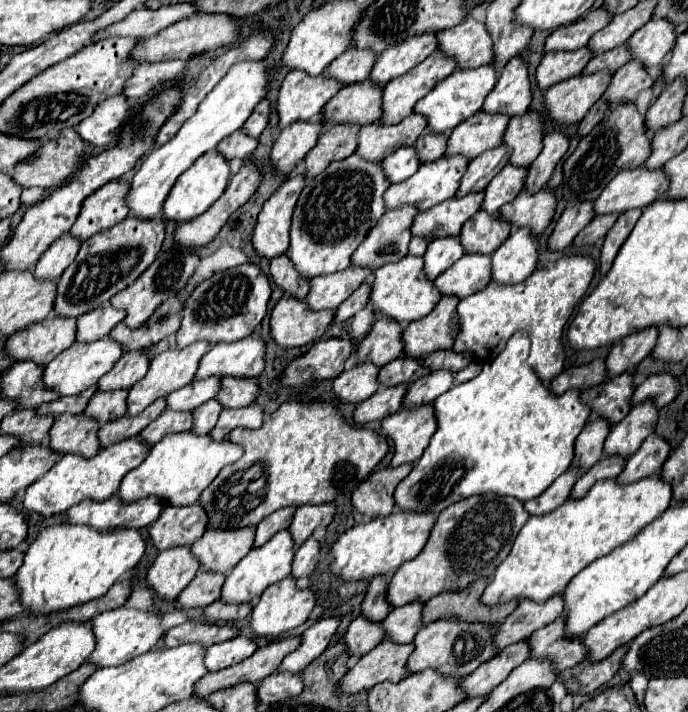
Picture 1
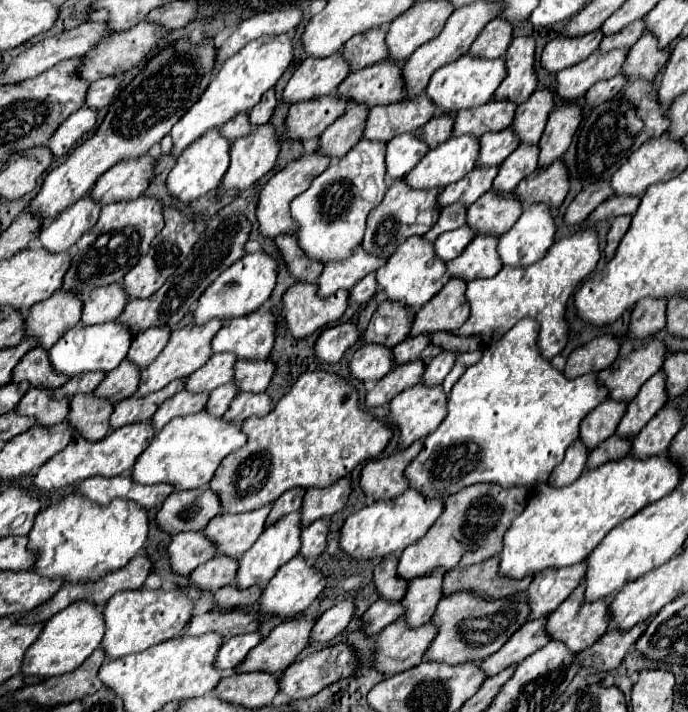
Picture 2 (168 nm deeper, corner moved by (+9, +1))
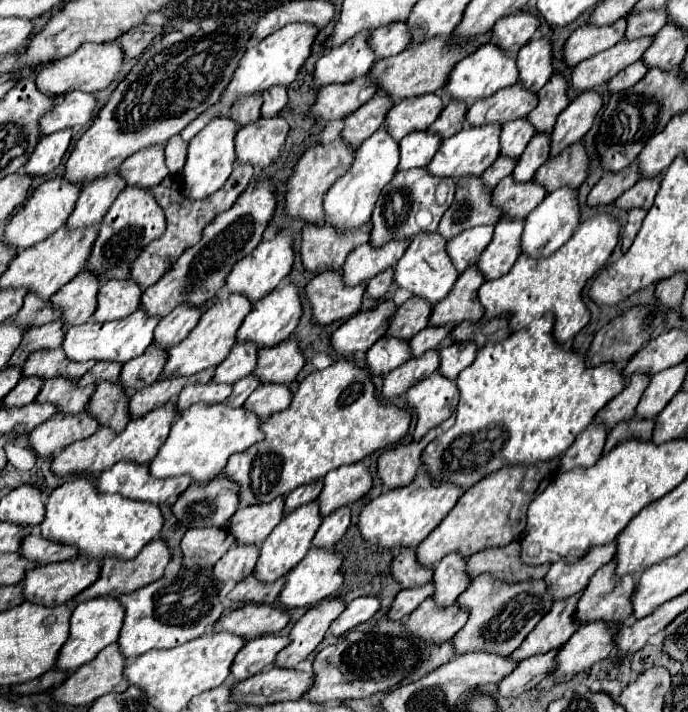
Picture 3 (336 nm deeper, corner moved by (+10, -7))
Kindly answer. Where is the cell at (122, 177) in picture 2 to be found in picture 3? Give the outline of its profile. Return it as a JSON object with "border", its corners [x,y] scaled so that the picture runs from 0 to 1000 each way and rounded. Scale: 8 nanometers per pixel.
{"border":[[[219,204],[214,209],[193,215],[176,229],[173,243],[179,251],[185,251],[185,260],[199,260],[211,265],[225,263],[246,246],[237,204]]]}

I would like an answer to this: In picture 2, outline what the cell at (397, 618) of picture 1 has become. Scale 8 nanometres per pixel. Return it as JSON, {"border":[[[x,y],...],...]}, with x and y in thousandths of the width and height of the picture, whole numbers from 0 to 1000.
{"border":[[[637,802],[631,808],[619,808],[616,813],[596,816],[596,824],[584,841],[584,869],[590,869],[596,881],[610,881],[631,864],[642,838],[642,808],[645,802]]]}

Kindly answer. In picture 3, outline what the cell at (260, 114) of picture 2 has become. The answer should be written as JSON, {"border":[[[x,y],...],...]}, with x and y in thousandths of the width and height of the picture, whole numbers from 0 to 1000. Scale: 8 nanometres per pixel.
{"border":[[[394,122],[382,131],[379,162],[406,162],[406,156],[417,147],[417,122]]]}

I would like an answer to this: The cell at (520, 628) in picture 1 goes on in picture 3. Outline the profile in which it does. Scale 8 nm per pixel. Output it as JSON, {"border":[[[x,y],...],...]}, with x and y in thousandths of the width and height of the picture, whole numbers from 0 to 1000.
{"border":[[[897,760],[879,763],[879,768],[862,768],[856,779],[847,779],[842,788],[824,794],[824,791],[804,791],[798,805],[807,805],[813,810],[810,827],[804,827],[804,841],[821,841],[827,836],[836,836],[847,830],[856,819],[856,813],[865,808],[871,796],[885,791],[894,782],[897,774]]]}

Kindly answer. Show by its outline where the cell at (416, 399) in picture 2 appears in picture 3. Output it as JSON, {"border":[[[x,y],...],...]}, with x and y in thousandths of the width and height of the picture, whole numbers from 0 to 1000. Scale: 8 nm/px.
{"border":[[[638,521],[618,529],[592,549],[592,569],[606,580],[600,617],[609,619],[624,603],[641,597],[664,574],[667,546],[661,535],[647,532]]]}

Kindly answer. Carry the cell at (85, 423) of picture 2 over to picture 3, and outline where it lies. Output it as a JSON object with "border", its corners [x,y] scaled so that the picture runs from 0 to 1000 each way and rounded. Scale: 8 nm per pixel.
{"border":[[[147,535],[129,563],[129,580],[164,605],[179,605],[188,594],[188,552],[176,538]]]}

